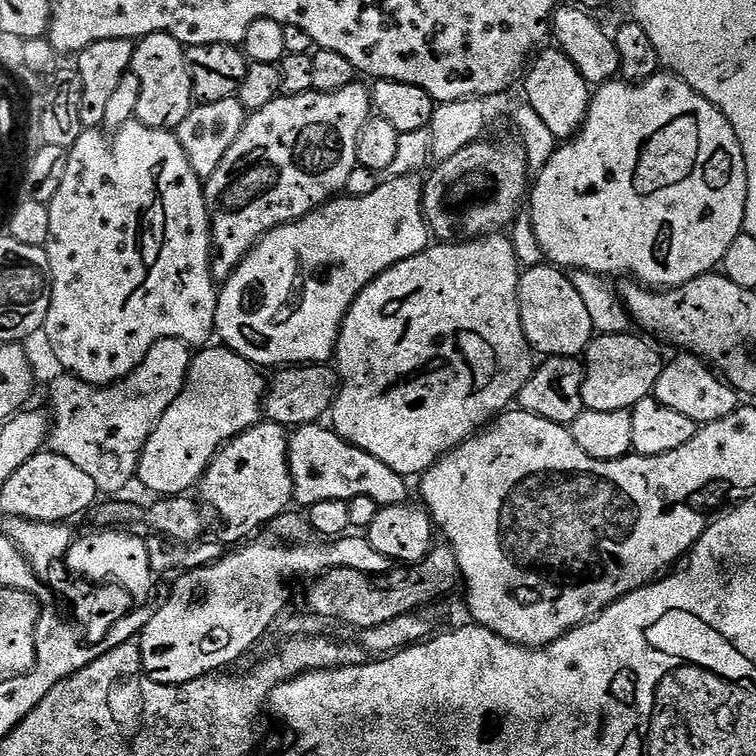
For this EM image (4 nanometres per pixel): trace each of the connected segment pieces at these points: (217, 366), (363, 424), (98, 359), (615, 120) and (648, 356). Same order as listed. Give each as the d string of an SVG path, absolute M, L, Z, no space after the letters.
M227 346L212 347L201 347L193 355L188 381L184 384L182 394L178 394L178 398L174 398L166 414L162 414L158 426L152 431L146 446L140 452L136 476L150 491L157 492L155 494L157 497L167 498L191 493L199 485L216 453L235 436L240 436L246 429L261 423L266 391L265 373Z
M493 234L482 236L479 240L468 240L464 244L433 243L414 258L398 262L377 280L370 281L344 316L344 322L340 325L340 337L336 343L334 364L338 369L340 387L336 401L332 403L330 424L337 435L347 444L366 450L366 454L374 454L378 462L386 462L386 466L390 466L390 470L394 470L400 476L416 478L427 472L441 456L445 456L459 444L475 436L485 425L501 415L511 405L508 403L511 400L513 403L519 397L522 386L526 386L534 371L534 363L532 364L534 353L522 330L522 318L518 306L521 271L522 265L516 258L511 239L504 234Z
M133 118L111 133L109 142L105 133L100 130L81 131L78 142L68 149L66 175L62 178L62 186L58 186L58 194L47 204L50 214L50 238L46 245L48 265L52 271L52 301L46 314L46 322L42 336L48 339L56 360L65 373L84 380L87 384L103 386L117 384L126 378L146 358L146 354L160 340L181 340L189 346L204 346L216 332L216 298L217 281L212 278L210 270L210 254L212 253L212 223L208 221L208 207L204 197L204 184L198 174L190 166L190 158L186 158L186 150L182 150L180 140L175 131L166 128L151 128Z
M667 70L657 72L641 84L630 84L617 78L599 85L591 93L588 113L584 116L580 131L559 147L560 149L545 162L544 169L537 176L535 173L534 183L530 188L530 215L541 253L561 269L581 268L605 278L631 278L653 290L680 288L694 278L719 269L723 265L726 250L730 250L730 242L734 242L734 238L738 238L744 232L748 179L746 162L742 158L742 146L725 116L709 100L702 98L702 94L686 86L686 82L682 82L679 76L674 76Z
M597 335L583 353L584 381L582 398L587 410L630 410L638 402L649 399L656 391L658 374L662 374L665 361L639 335Z

